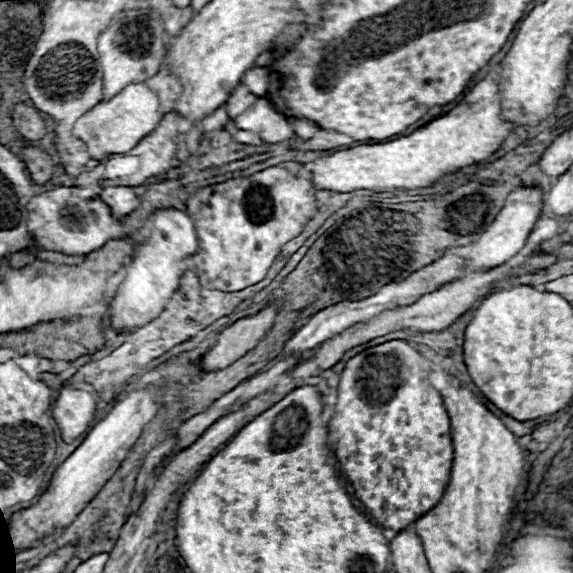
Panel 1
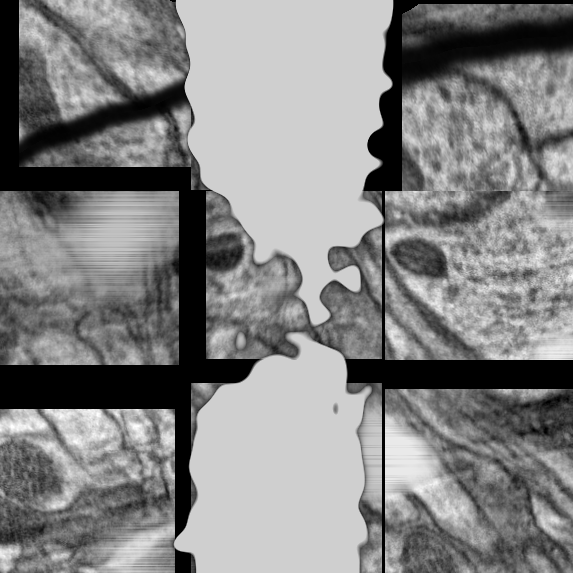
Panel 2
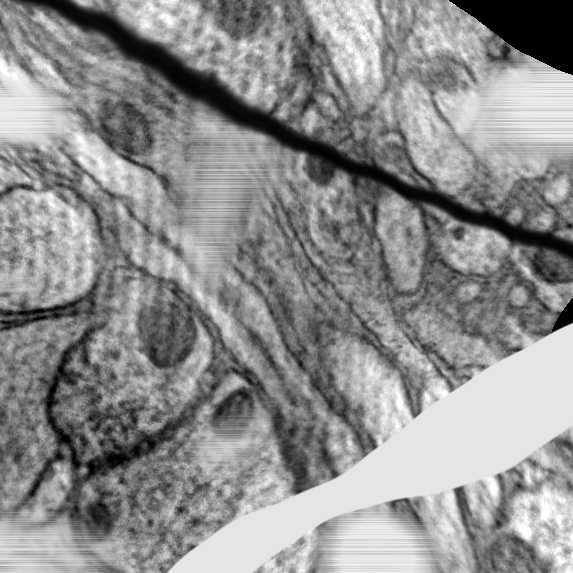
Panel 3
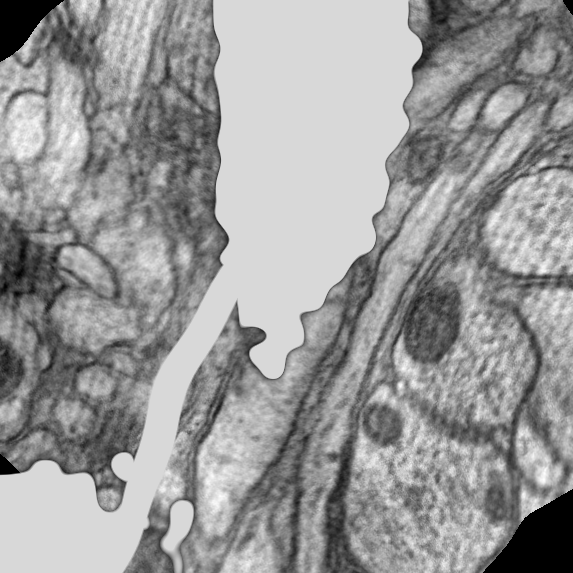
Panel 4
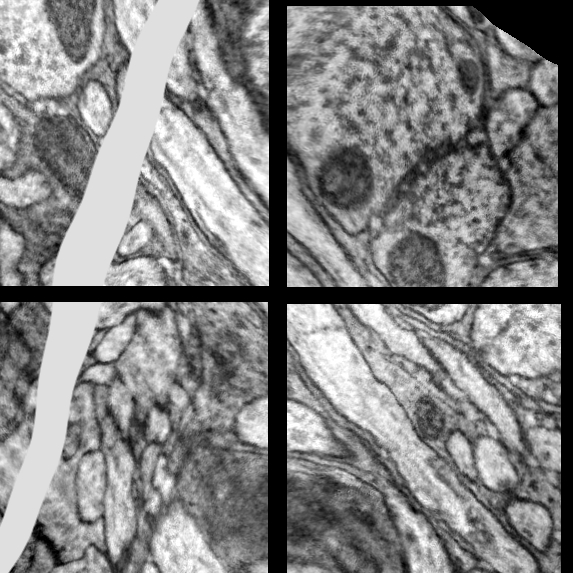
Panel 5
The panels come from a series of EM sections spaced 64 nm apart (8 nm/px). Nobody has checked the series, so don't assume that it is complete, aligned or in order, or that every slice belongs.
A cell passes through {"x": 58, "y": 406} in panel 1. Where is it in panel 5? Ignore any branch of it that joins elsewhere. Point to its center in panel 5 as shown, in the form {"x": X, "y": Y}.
{"x": 93, "y": 106}

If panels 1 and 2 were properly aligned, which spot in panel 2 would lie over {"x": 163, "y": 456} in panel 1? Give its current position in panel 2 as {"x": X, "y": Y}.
{"x": 437, "y": 410}

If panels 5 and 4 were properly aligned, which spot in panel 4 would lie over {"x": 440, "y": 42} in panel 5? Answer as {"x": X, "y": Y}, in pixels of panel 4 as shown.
{"x": 473, "y": 532}

